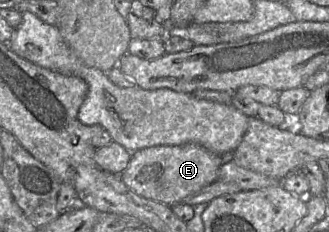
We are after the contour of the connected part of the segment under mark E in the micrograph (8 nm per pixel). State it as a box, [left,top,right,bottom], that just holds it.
[119,143,221,206]

